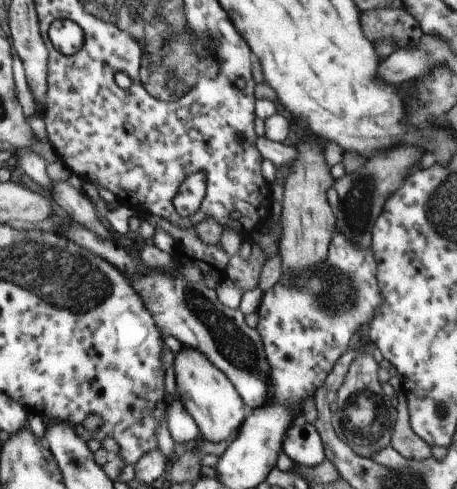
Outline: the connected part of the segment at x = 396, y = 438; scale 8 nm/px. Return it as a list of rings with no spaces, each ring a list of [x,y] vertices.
[[[397,390],[395,401],[396,421],[391,431],[390,447],[405,460],[422,461],[431,457],[430,446],[425,444],[410,427],[406,398],[401,390]]]

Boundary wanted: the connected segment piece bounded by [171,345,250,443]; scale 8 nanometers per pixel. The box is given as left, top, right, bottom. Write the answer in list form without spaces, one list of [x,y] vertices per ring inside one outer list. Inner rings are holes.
[[[181,345],[174,358],[171,372],[175,375],[177,392],[185,410],[199,425],[201,438],[209,442],[230,442],[240,426],[248,419],[249,406],[233,381],[209,357],[199,349]]]

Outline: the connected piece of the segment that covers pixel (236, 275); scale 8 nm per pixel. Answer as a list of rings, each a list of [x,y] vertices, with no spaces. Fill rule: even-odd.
[[[256,243],[249,260],[245,260],[239,255],[232,258],[226,270],[227,278],[242,286],[244,291],[257,288],[267,259],[268,256],[264,253],[264,248]]]

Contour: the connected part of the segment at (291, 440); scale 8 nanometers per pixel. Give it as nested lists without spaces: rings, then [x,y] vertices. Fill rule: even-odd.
[[[305,415],[297,419],[295,426],[287,432],[282,450],[301,467],[318,467],[326,459],[324,438]]]

